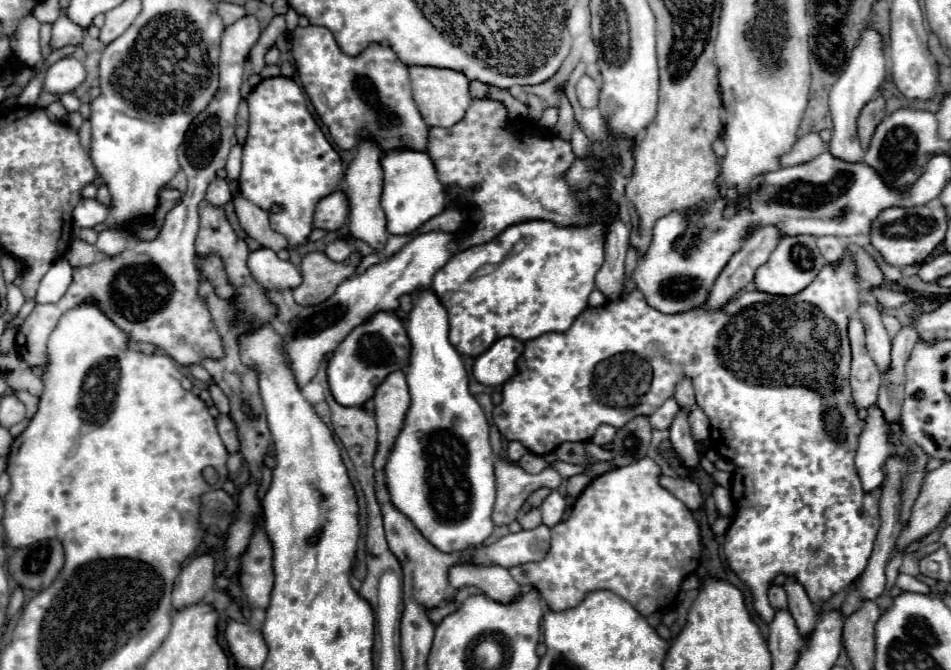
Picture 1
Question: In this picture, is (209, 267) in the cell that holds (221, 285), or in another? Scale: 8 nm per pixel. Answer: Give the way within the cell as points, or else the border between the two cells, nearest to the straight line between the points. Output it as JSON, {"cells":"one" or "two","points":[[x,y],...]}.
{"cells":"one","points":[[218,276]]}

